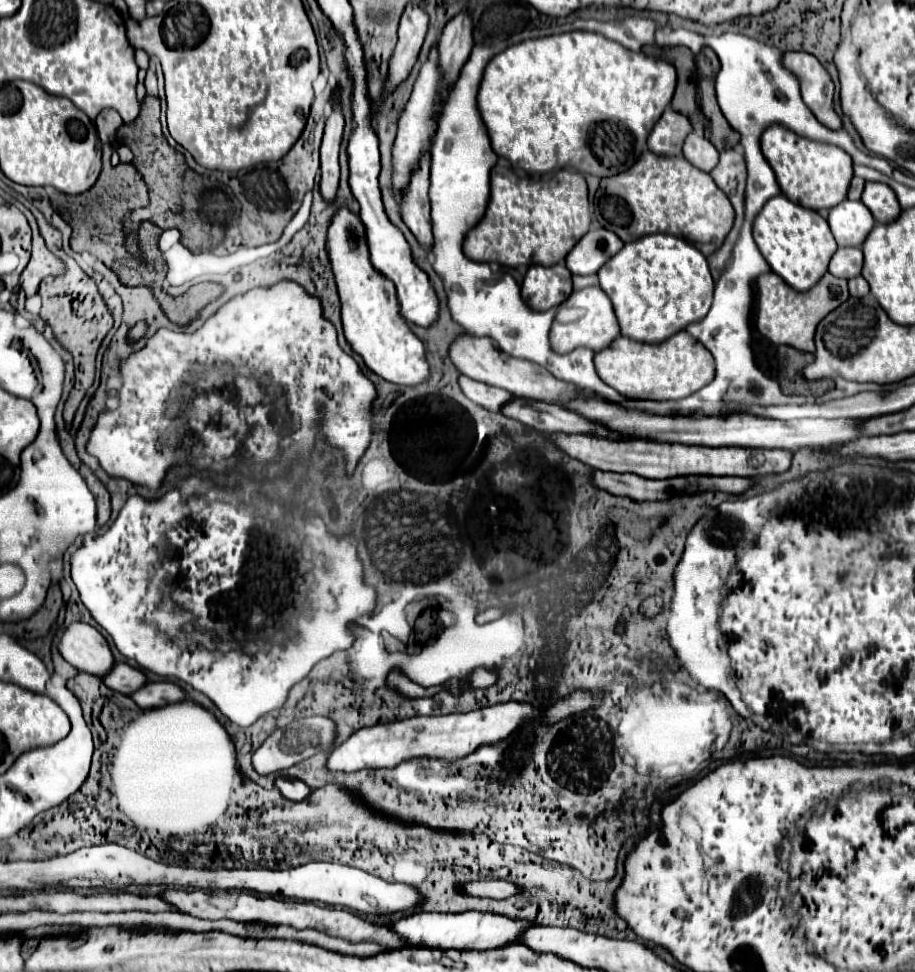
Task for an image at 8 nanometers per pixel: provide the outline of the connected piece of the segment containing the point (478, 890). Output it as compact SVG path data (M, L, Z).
M474 881L466 885L466 891L478 897L492 897L492 899L506 899L512 895L520 895L524 889L508 883L508 881Z

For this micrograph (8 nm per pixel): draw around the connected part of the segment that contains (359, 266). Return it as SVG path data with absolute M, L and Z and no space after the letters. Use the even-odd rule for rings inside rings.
M338 205L334 209L328 225L326 249L342 301L342 325L348 345L386 381L396 385L418 385L426 381L430 367L424 359L424 345L400 315L394 283L374 269L368 253L366 229L356 211L346 205Z

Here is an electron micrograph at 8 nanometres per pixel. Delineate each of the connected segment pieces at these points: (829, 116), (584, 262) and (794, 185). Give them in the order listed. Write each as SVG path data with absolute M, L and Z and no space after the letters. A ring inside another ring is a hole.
M786 51L782 53L782 65L798 77L802 99L816 119L830 129L840 129L842 121L832 107L834 85L820 61L804 51Z
M608 229L588 231L568 253L566 267L574 275L594 275L622 247L622 239Z
M772 125L762 135L762 153L776 173L782 193L806 209L832 209L846 199L852 181L852 159L836 145L810 141L788 131L782 125Z

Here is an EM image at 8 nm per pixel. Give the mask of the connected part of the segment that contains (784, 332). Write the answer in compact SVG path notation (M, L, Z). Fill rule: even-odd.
M764 273L756 280L757 286L757 317L756 327L758 331L770 339L774 345L790 345L798 351L814 353L814 333L818 323L834 311L842 301L848 299L848 287L844 279L838 279L830 273L826 273L810 291L794 291L788 283L782 281L776 273Z

